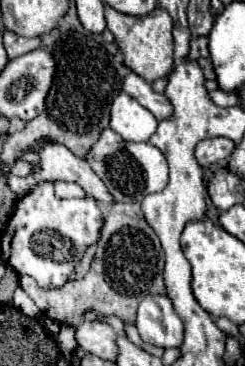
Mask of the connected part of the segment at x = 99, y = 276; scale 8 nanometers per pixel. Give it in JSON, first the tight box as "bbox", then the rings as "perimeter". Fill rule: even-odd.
{"bbox":[21,203,167,325],"perimeter":[[[113,203],[105,215],[97,253],[83,279],[67,281],[61,289],[39,289],[35,279],[21,277],[21,289],[39,305],[39,309],[59,325],[79,325],[79,321],[97,321],[117,315],[123,323],[135,323],[135,311],[147,295],[167,295],[163,283],[165,255],[159,237],[143,217],[141,203]]]}

